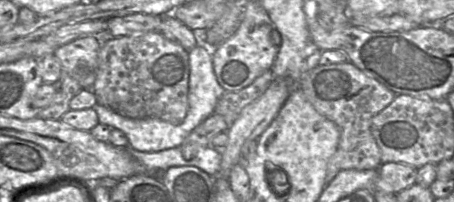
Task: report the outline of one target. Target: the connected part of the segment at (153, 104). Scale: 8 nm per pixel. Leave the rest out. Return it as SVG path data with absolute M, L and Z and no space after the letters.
M158 31L101 41L92 91L98 104L128 118L157 117L171 124L183 122L188 111L189 51Z

